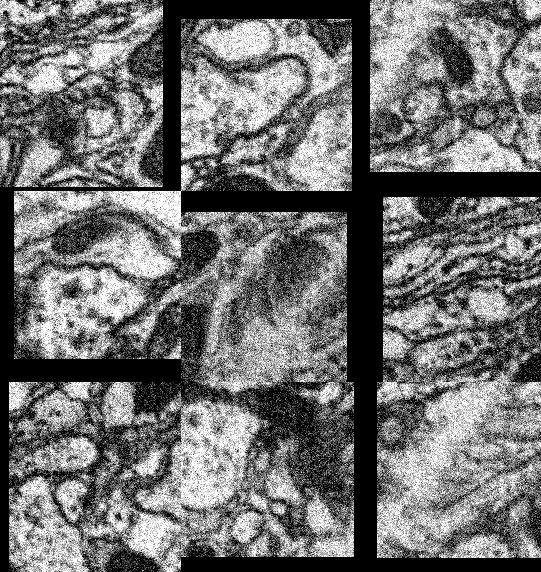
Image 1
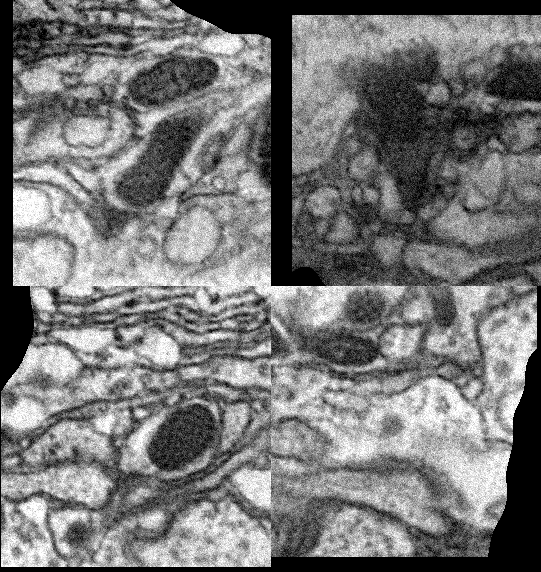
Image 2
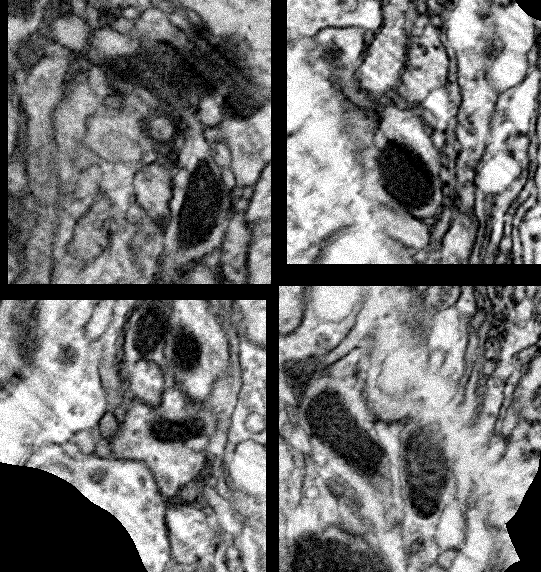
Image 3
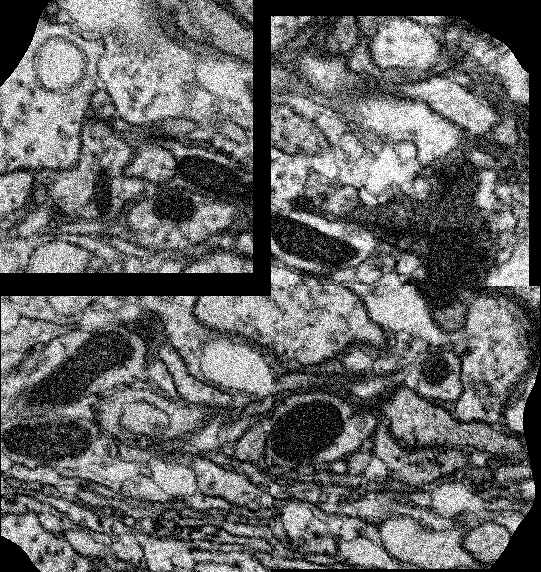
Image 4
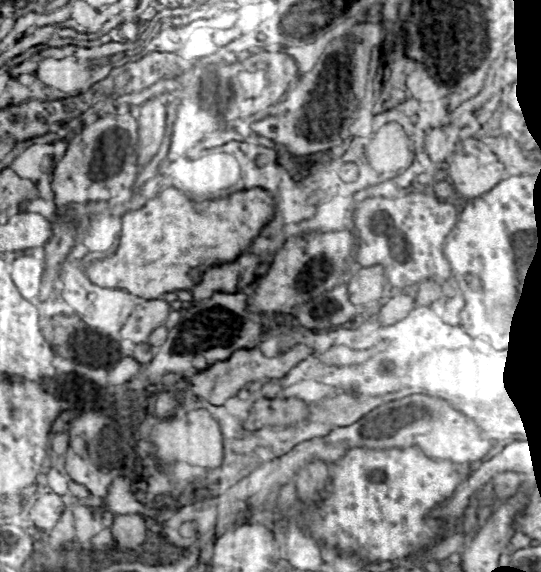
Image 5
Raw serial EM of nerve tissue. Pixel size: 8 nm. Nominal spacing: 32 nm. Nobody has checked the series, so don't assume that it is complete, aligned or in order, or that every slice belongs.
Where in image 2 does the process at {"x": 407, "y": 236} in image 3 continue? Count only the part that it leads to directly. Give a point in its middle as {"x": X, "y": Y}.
{"x": 236, "y": 416}

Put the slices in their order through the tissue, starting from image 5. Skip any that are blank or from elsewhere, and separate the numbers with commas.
5, 1, 3, 2, 4

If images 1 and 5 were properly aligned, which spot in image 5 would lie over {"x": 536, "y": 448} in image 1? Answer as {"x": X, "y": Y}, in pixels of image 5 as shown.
{"x": 298, "y": 437}

